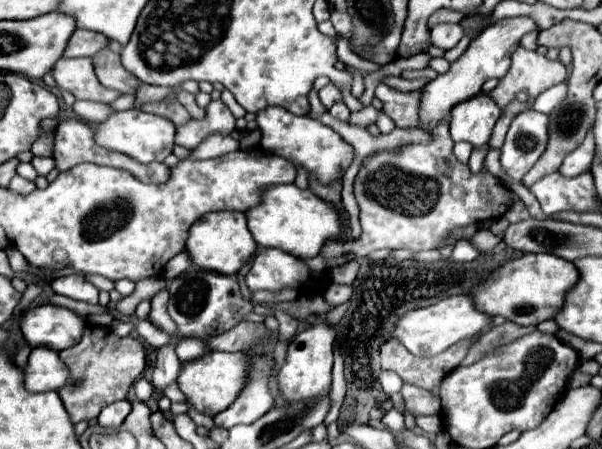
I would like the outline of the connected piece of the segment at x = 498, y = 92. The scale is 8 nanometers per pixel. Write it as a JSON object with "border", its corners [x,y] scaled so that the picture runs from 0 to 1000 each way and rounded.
{"border":[[[860,105],[850,122],[847,158],[831,176],[831,185],[811,207],[831,243],[847,234],[860,207],[877,212],[877,243],[887,238],[890,216],[910,194],[940,180],[944,163],[930,136],[917,136],[894,114],[877,114]]]}

